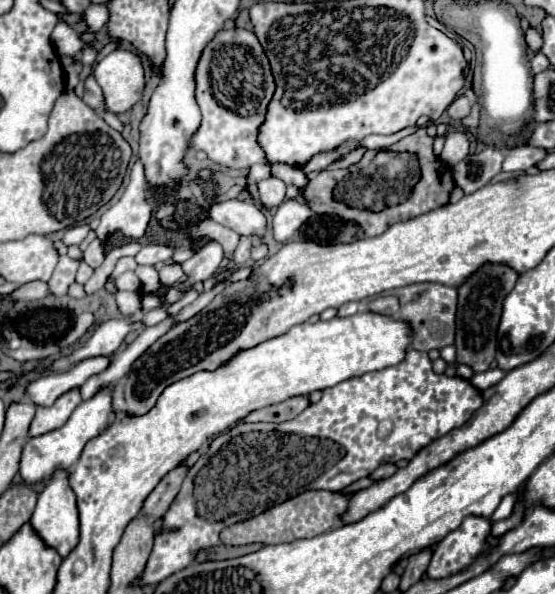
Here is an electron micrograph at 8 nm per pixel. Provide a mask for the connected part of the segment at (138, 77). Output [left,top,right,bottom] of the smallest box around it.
[93,50,145,114]

